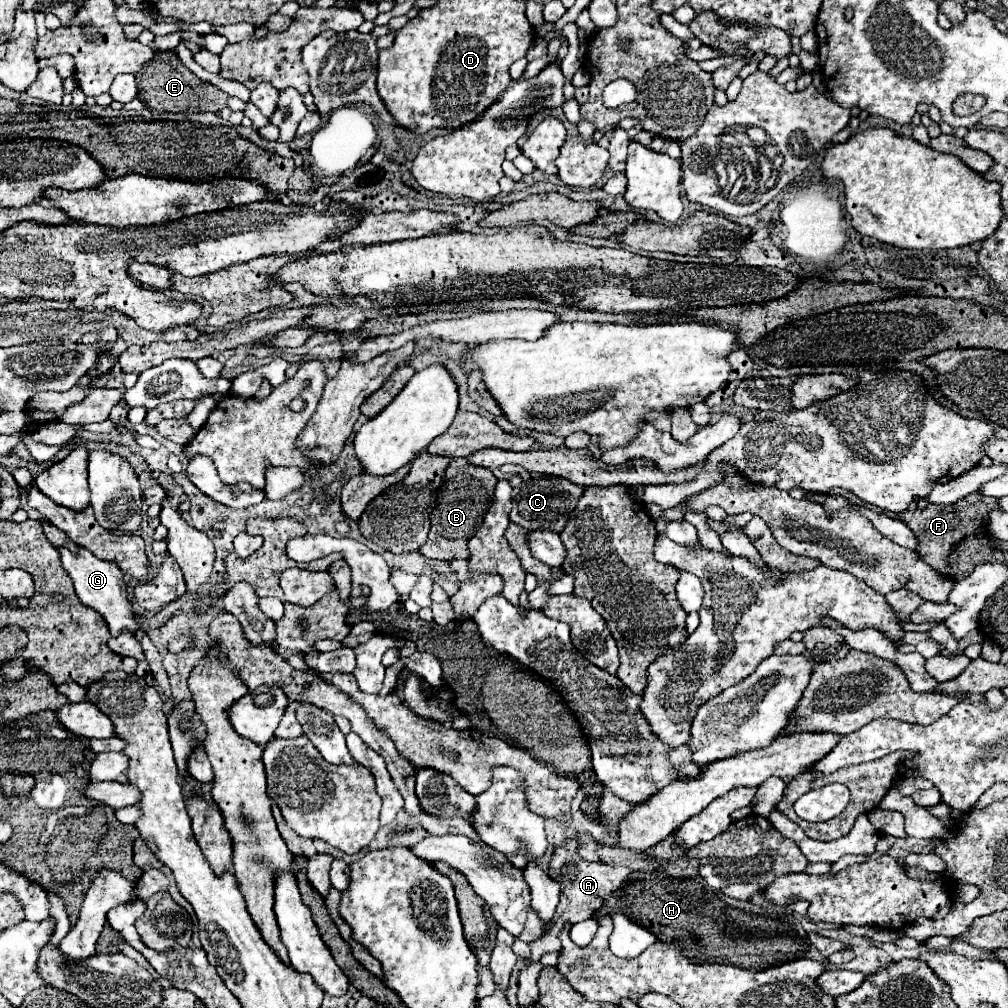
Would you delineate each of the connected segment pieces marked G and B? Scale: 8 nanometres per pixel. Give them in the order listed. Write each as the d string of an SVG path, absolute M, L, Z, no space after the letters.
M78 546L76 554L72 554L68 548L58 548L58 550L60 550L60 562L62 562L64 570L68 572L68 576L72 578L74 590L76 590L80 602L90 606L92 610L100 612L100 616L106 620L112 636L118 636L124 628L136 634L138 622L134 620L134 612L130 608L128 594L126 594L126 580L124 580L124 574L120 572L118 564L110 562L110 560L100 560L82 546Z
M456 458L448 464L444 472L444 480L440 484L438 496L442 498L440 504L434 506L434 512L430 516L432 528L426 544L420 546L420 554L426 558L436 560L456 560L456 558L468 558L468 540L474 536L474 532L480 528L484 514L492 506L492 496L496 488L496 476L480 466L468 464L464 458Z

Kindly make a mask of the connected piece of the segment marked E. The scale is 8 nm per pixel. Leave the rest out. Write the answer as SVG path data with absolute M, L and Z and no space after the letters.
M156 52L154 60L144 64L140 74L136 74L138 82L138 98L144 102L144 106L168 112L178 108L178 112L218 112L226 106L228 94L214 88L208 82L202 82L194 72L190 72L180 58L174 52Z

